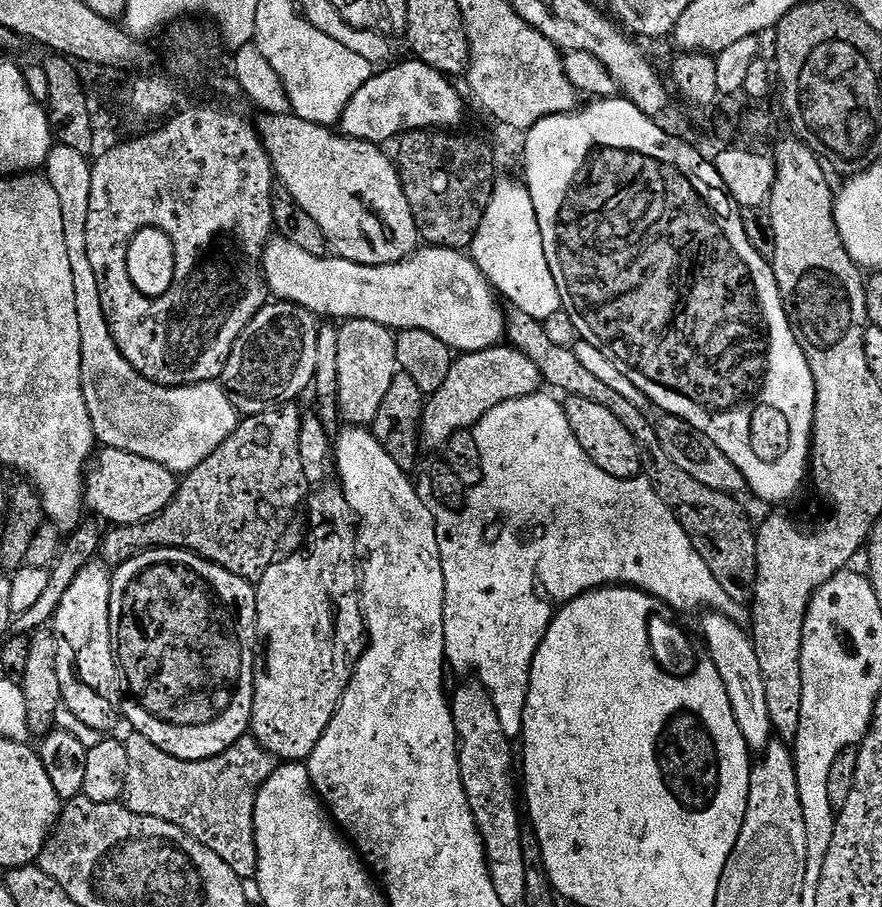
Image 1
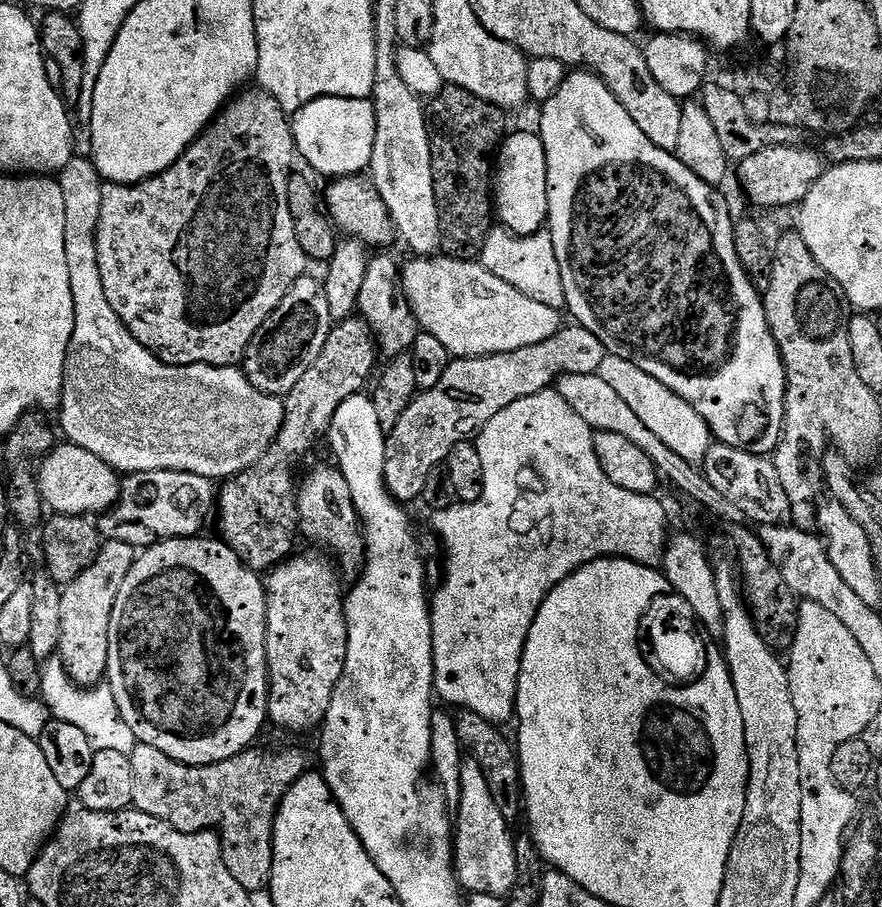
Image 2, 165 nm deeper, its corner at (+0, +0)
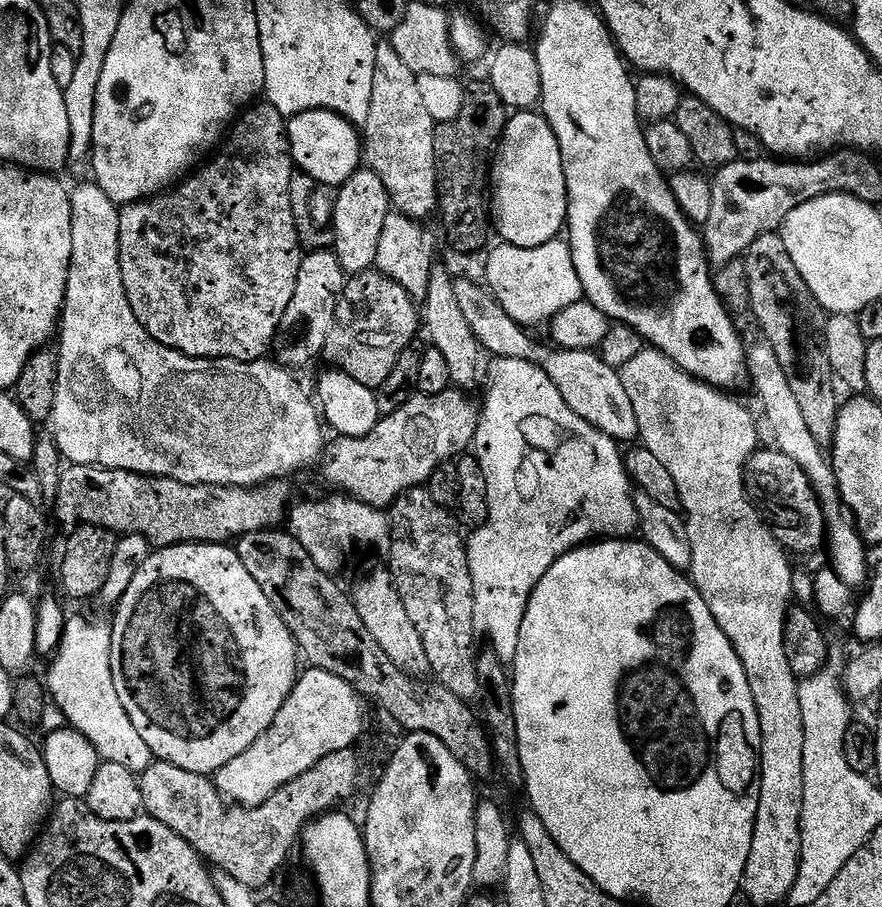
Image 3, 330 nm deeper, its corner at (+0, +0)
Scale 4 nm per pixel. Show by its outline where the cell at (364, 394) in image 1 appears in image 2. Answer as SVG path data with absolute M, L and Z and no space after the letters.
M373 255L368 262L366 278L362 282L362 294L358 294L356 303L359 319L366 321L372 328L379 355L384 358L405 355L422 330L401 289L401 275L401 265L396 265L394 257Z

